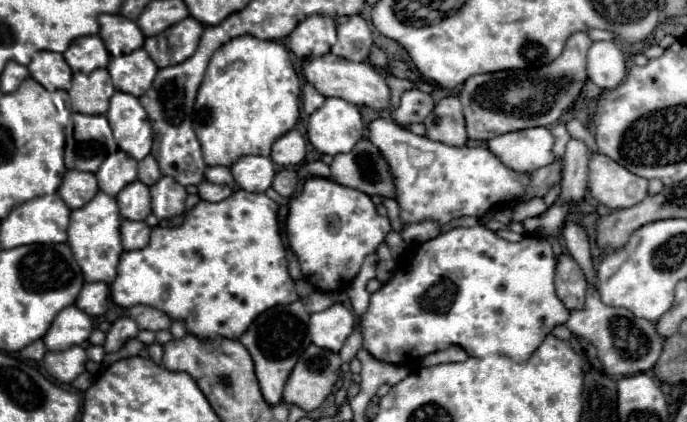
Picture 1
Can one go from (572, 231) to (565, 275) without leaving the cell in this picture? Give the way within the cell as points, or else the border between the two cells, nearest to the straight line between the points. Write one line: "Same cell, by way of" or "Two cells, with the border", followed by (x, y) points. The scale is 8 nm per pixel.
Two cells, with the border (565, 252), (566, 254), (569, 254), (579, 264), (579, 267), (582, 269), (582, 272), (584, 273), (587, 285)

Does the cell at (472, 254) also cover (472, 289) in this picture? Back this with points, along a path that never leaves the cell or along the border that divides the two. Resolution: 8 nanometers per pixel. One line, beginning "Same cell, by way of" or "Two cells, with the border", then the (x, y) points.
Same cell, by way of (480, 275)

